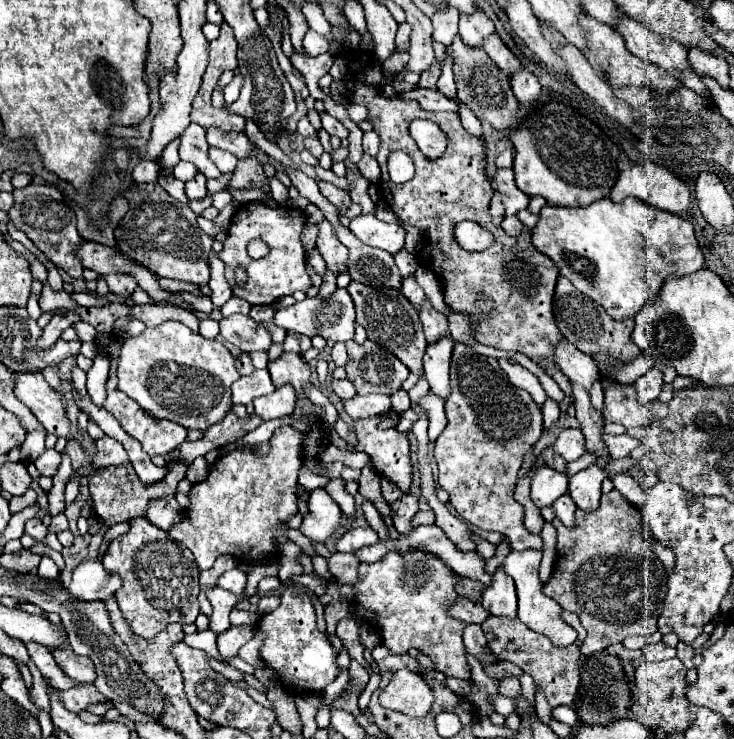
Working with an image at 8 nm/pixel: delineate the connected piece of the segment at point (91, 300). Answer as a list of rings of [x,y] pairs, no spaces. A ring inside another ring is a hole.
[[[72,292],[70,294],[70,298],[76,302],[76,304],[80,304],[80,306],[106,306],[108,302],[104,300],[104,298],[96,298],[96,296],[88,296],[88,294],[84,294],[84,292]]]

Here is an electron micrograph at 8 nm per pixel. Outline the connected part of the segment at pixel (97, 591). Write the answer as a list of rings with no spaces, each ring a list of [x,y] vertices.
[[[88,558],[76,566],[68,592],[80,600],[104,600],[104,596],[114,594],[120,586],[122,580],[116,572],[108,572],[102,560]]]

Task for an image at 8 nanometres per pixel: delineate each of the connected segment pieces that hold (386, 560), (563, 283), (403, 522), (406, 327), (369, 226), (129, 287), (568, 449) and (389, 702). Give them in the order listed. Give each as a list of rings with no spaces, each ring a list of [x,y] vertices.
[[[410,548],[406,554],[388,552],[374,564],[358,566],[358,580],[352,584],[354,600],[352,606],[364,608],[366,622],[382,632],[380,644],[390,650],[390,654],[406,654],[410,648],[424,652],[444,676],[470,680],[470,664],[466,660],[462,630],[466,624],[448,614],[448,608],[456,604],[458,594],[454,586],[458,584],[458,574],[446,566],[440,558],[430,552]]]
[[[558,276],[556,290],[554,290],[552,312],[554,312],[554,320],[556,320],[562,336],[568,342],[576,344],[576,348],[580,348],[580,352],[584,352],[584,354],[606,352],[606,354],[610,354],[618,360],[632,360],[640,354],[640,348],[632,342],[632,336],[630,336],[632,328],[634,328],[634,320],[630,320],[630,318],[626,318],[626,320],[610,318],[600,304],[588,300],[564,276]]]
[[[406,494],[400,500],[396,500],[394,504],[390,504],[390,510],[392,510],[392,520],[394,520],[396,530],[400,534],[410,532],[412,530],[410,520],[418,512],[418,498],[414,494]]]
[[[350,282],[346,290],[350,292],[350,296],[352,296],[354,304],[356,304],[356,320],[358,320],[358,324],[362,324],[366,328],[368,338],[376,340],[378,344],[382,344],[400,362],[404,362],[412,374],[420,376],[418,384],[408,392],[412,402],[416,402],[418,398],[428,394],[430,386],[428,386],[428,382],[424,378],[424,368],[422,368],[422,356],[424,356],[424,350],[426,350],[426,338],[424,338],[422,324],[420,324],[416,308],[408,302],[408,298],[402,292],[392,292],[390,288],[368,288],[364,284]]]
[[[360,214],[358,218],[352,220],[350,224],[350,232],[364,244],[372,246],[372,248],[380,248],[386,250],[390,254],[396,254],[404,248],[404,236],[406,230],[398,224],[386,224],[380,222],[374,214]]]
[[[112,274],[112,276],[104,276],[104,280],[106,280],[112,294],[124,298],[126,306],[134,306],[130,296],[136,290],[136,280],[132,280],[132,276],[128,276],[128,274]]]
[[[568,428],[568,430],[560,432],[560,436],[554,444],[554,452],[558,452],[566,462],[578,460],[586,452],[584,438],[580,436],[580,430],[578,428]]]
[[[409,669],[398,670],[390,684],[380,694],[380,704],[390,710],[398,710],[410,718],[422,718],[434,704],[432,688],[428,682]]]

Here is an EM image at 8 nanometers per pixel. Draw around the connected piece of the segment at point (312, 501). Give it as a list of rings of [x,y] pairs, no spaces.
[[[316,488],[310,492],[308,514],[302,520],[300,532],[310,540],[324,542],[336,528],[340,528],[340,516],[340,506],[326,494],[326,490]]]

